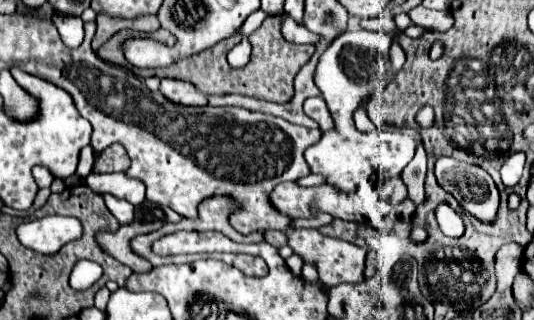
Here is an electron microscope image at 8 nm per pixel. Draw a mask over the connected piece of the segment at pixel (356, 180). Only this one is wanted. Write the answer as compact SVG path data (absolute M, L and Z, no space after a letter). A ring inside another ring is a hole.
M366 29L344 31L332 45L322 53L320 63L316 67L316 85L326 99L328 111L334 119L334 131L322 133L322 139L306 149L304 159L312 173L322 175L328 185L342 193L356 193L362 197L365 209L362 216L365 222L375 230L385 233L396 233L396 237L409 237L411 229L403 226L391 226L391 215L397 216L398 205L380 203L380 197L385 197L387 184L391 180L391 195L398 185L404 185L401 172L412 161L414 149L420 143L420 137L389 137L389 132L377 130L361 133L353 121L354 109L372 93L384 87L386 73L392 71L388 61L392 37L388 33L376 33ZM380 81L380 87L378 87ZM387 208L392 208L387 211Z

